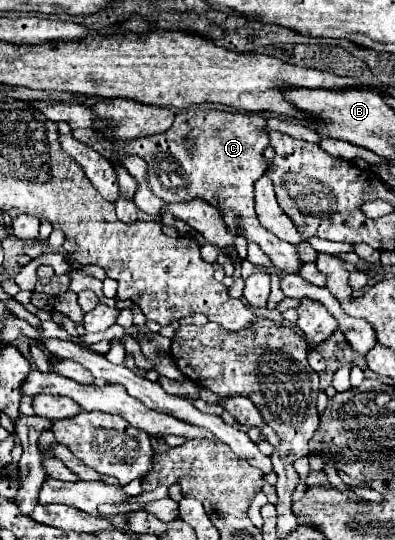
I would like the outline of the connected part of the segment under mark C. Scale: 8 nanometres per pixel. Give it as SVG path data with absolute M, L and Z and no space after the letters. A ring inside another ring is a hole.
M34 102L34 106L54 122L68 122L72 134L80 142L92 146L96 152L100 152L102 156L106 156L106 160L114 164L122 164L122 158L126 154L144 158L148 164L146 182L150 190L164 202L190 202L190 198L206 198L206 202L210 202L210 206L218 206L220 212L234 212L240 218L238 226L244 230L246 240L258 244L276 268L288 270L290 274L298 274L302 264L296 256L296 248L264 230L254 212L254 182L268 168L268 162L262 154L268 146L264 116L192 106L176 112L176 120L170 130L154 136L126 140L120 150L114 150L114 142L106 140L108 124L98 130L98 116L92 114L88 106L76 102L54 106L48 102Z

